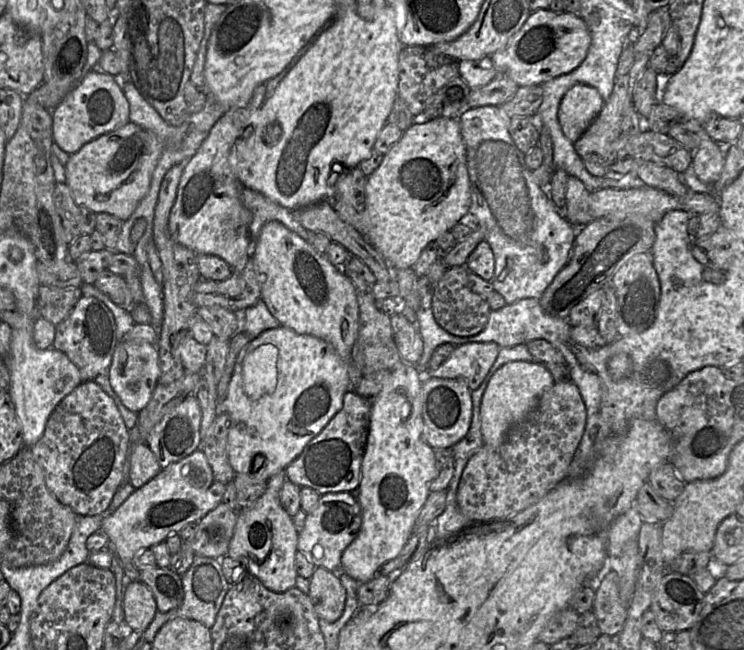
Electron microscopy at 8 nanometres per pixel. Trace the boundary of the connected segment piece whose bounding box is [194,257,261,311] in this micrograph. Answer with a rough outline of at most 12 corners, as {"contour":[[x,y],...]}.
{"contour":[[250,257],[223,281],[194,286],[197,307],[246,309],[261,299]]}

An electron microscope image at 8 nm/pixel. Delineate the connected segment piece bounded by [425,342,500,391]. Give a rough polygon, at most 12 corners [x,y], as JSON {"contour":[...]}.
{"contour":[[495,342],[455,346],[425,377],[461,378],[476,390],[494,364]]}

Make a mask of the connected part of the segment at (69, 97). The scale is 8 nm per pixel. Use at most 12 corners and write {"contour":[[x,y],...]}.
{"contour":[[90,69],[52,110],[69,155],[124,126],[117,79]]}

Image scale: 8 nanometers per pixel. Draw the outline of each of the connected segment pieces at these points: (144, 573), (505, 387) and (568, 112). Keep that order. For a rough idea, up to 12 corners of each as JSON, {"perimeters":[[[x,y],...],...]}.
{"perimeters":[[[146,568],[140,581],[153,592],[159,612],[184,599],[181,576]],[[513,361],[481,399],[484,444],[498,447],[553,384],[537,362]],[[573,85],[558,120],[576,142],[604,106],[599,91]]]}

